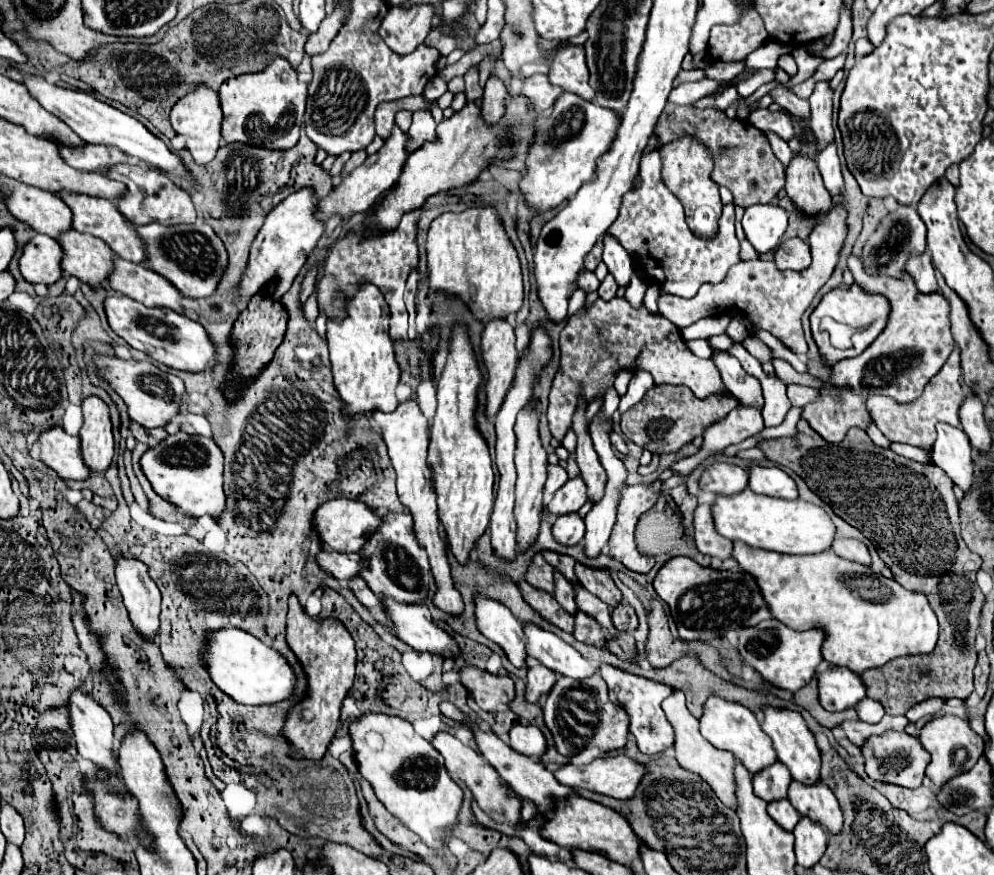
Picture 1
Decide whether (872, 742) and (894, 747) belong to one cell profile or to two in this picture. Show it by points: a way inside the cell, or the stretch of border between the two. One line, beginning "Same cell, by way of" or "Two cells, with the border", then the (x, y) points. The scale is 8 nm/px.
Same cell, by way of (883, 742)

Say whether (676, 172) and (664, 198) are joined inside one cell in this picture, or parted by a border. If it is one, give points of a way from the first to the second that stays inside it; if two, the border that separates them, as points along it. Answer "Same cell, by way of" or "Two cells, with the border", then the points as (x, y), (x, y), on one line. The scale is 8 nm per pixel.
Two cells, with the border (658, 152), (662, 160), (664, 185), (681, 201), (687, 224), (693, 231), (693, 234), (706, 239), (715, 236), (724, 205)

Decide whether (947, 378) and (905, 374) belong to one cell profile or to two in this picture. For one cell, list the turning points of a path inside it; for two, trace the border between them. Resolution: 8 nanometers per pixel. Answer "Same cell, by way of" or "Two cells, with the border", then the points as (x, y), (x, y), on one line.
Two cells, with the border (872, 396), (888, 396), (899, 404), (915, 402), (915, 400), (918, 400), (923, 395), (925, 386), (936, 377), (950, 356), (950, 353), (952, 353)

